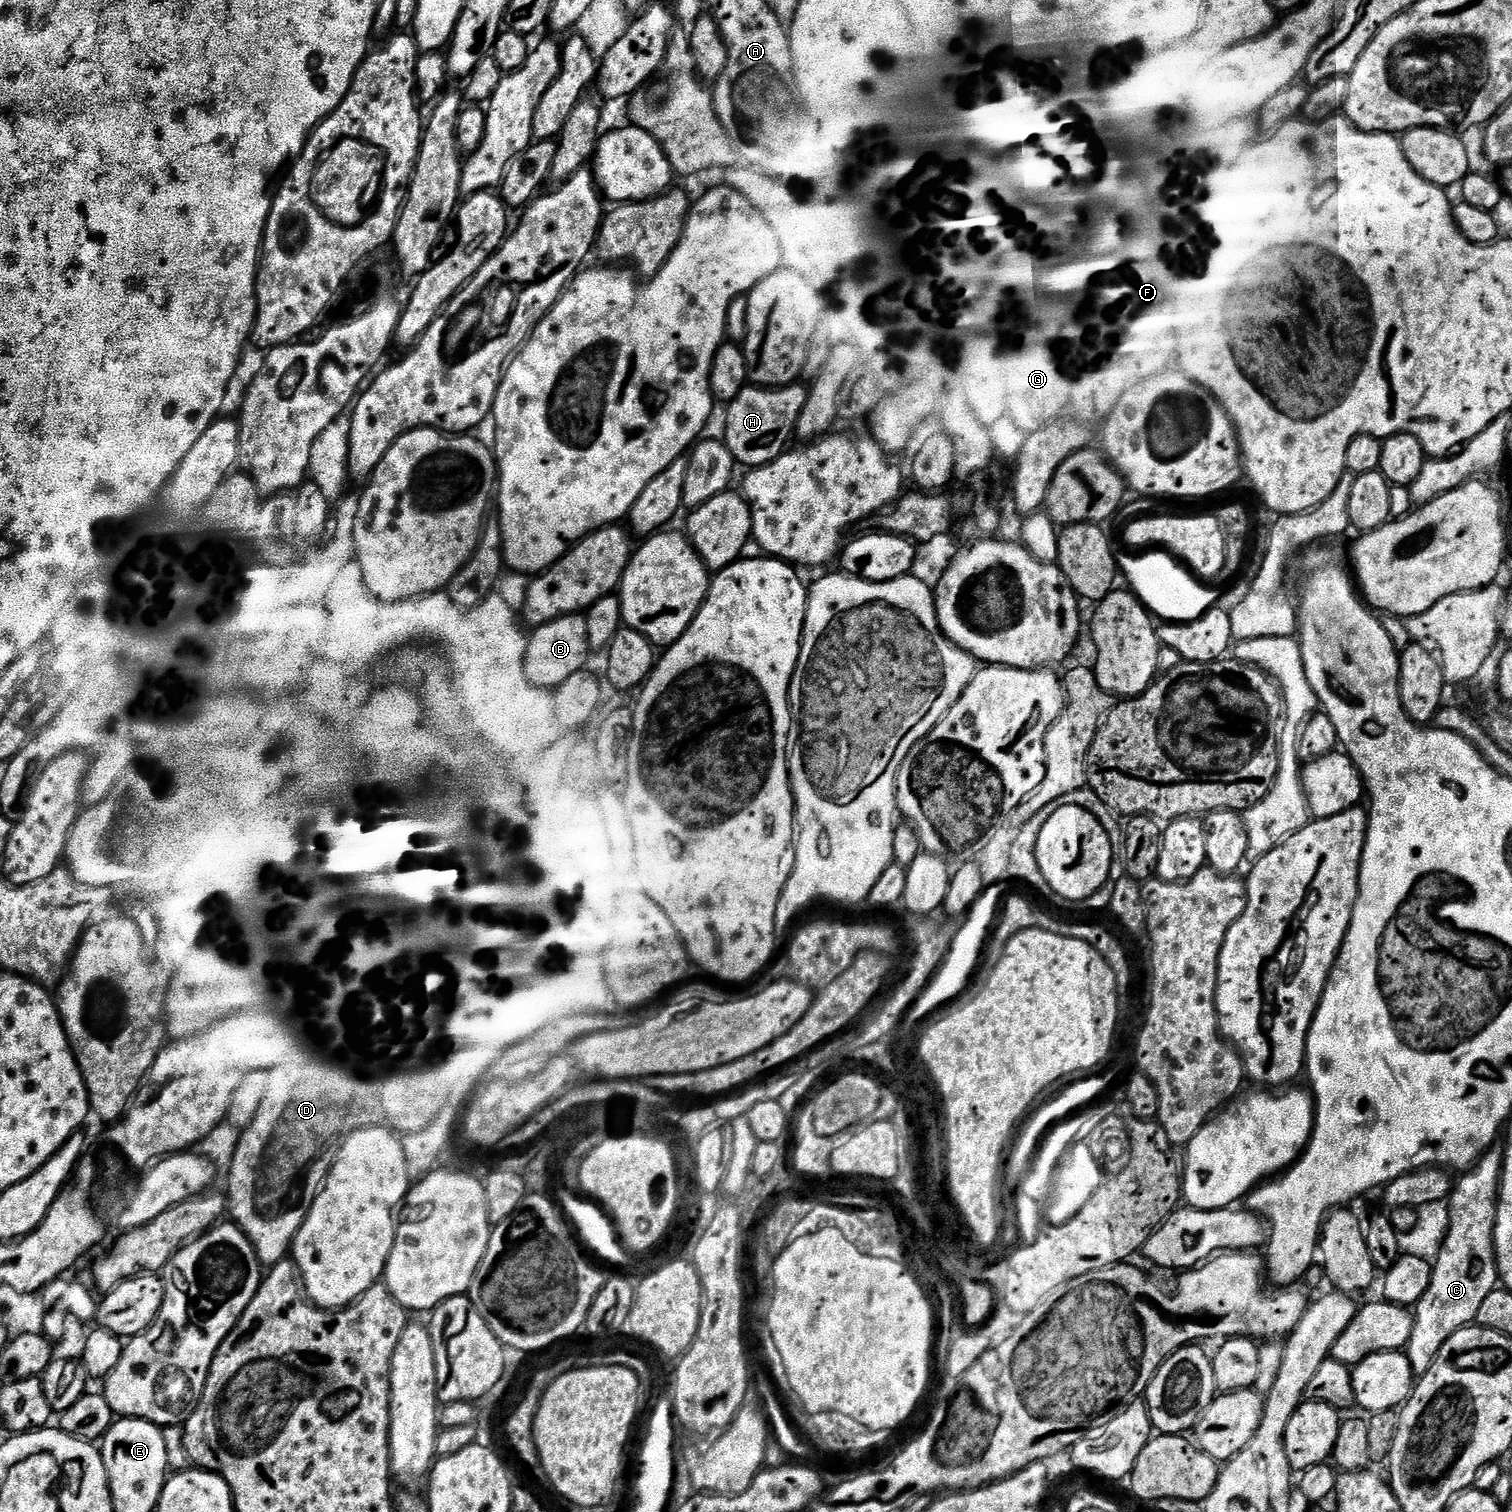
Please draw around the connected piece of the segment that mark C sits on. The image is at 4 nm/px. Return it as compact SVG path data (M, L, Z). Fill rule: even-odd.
M1504 1148L1485 1150L1477 1164L1455 1181L1447 1203L1450 1224L1441 1250L1432 1264L1432 1277L1426 1294L1414 1306L1414 1319L1406 1355L1413 1373L1424 1376L1438 1358L1442 1346L1458 1334L1458 1330L1476 1324L1476 1315L1483 1300L1498 1287L1496 1270L1496 1203L1500 1200L1500 1179L1504 1173Z

